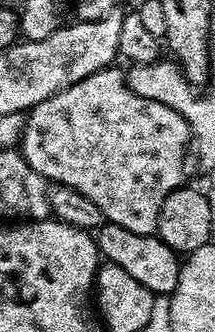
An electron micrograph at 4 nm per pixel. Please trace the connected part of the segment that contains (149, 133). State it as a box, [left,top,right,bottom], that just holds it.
[20,66,192,236]

